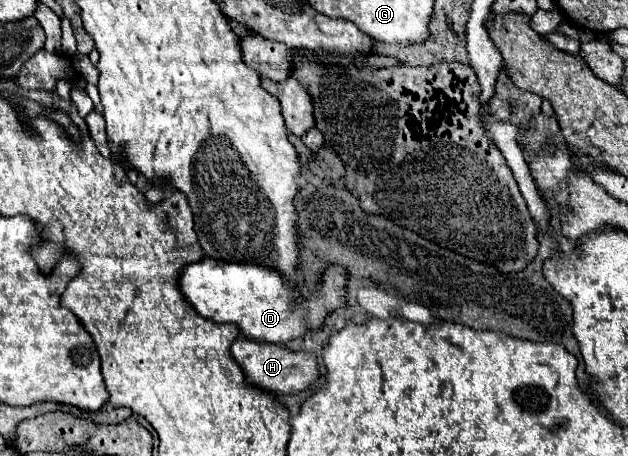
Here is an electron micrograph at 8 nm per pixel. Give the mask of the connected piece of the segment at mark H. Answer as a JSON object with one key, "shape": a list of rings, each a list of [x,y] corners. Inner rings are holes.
{"shape":[[[241,336],[233,342],[231,354],[241,364],[243,372],[245,372],[247,380],[251,380],[251,384],[255,384],[267,392],[275,392],[275,394],[295,394],[295,392],[309,390],[309,386],[315,384],[321,376],[315,354],[293,352],[285,346],[271,344],[271,342],[257,342],[257,340],[247,340],[245,336]]]}

